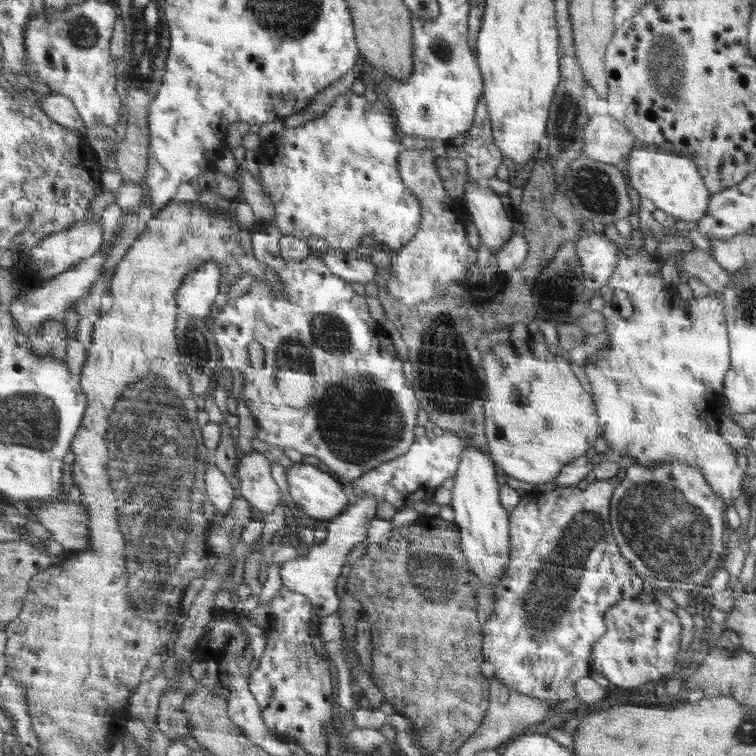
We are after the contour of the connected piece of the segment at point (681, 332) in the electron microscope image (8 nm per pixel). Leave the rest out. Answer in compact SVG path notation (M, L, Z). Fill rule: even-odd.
M642 247L622 249L618 254L618 264L610 280L601 286L597 295L602 295L604 308L601 311L605 320L604 332L608 334L608 342L599 350L600 358L586 365L586 376L597 403L597 415L600 417L601 436L606 440L608 448L620 452L624 462L635 462L652 468L658 461L672 458L689 462L697 466L705 475L712 489L721 496L722 501L732 502L742 494L742 478L744 472L736 464L736 452L730 448L719 432L724 412L720 406L725 404L724 374L730 369L728 364L728 335L724 322L723 306L716 300L712 302L710 295L706 298L694 299L694 302L678 302L678 296L670 296L664 290L664 280L660 276L660 266L656 256L649 256ZM616 290L628 294L634 311L626 319L619 315L613 304Z

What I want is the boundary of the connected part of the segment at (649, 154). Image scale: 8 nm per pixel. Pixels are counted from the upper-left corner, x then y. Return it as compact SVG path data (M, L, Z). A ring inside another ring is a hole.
M636 142L627 161L632 188L642 198L652 200L656 208L683 221L698 222L706 216L712 194L704 186L698 167L687 156Z

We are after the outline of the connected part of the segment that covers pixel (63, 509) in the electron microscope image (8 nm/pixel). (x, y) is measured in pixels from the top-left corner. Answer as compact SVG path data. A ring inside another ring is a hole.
M66 500L43 507L38 510L38 518L40 518L42 526L50 532L51 538L63 546L64 551L78 552L89 547L87 512L82 504Z

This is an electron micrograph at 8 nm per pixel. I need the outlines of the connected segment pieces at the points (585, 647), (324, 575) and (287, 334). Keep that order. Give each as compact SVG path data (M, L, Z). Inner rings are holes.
M617 476L611 479L598 480L588 483L584 490L579 489L576 484L563 489L556 488L551 491L538 492L537 496L521 497L518 505L512 510L509 516L512 518L510 522L510 543L509 548L509 565L505 568L499 583L495 586L495 601L493 615L486 620L484 626L484 643L482 643L482 652L484 652L486 662L495 665L494 677L501 680L504 686L511 690L520 692L530 698L536 700L550 701L557 705L560 701L569 701L577 697L576 682L585 676L589 676L590 668L589 660L591 658L591 650L598 638L605 634L608 630L605 627L603 616L606 610L613 607L616 603L624 599L636 599L642 593L642 580L638 576L637 569L622 556L616 539L613 537L612 524L609 521L609 504L613 500L613 492L620 484Z
M363 494L356 498L354 504L347 508L347 512L342 512L340 516L329 521L327 538L320 546L313 544L303 556L280 566L282 584L292 592L308 596L317 616L326 617L338 613L338 604L341 600L340 580L345 574L346 556L355 544L366 542L366 531L370 521L376 517L377 507L378 501L371 494Z
M270 226L264 232L253 233L252 238L254 259L280 277L282 292L278 294L266 282L254 280L244 296L228 299L218 315L207 320L208 326L212 328L210 333L220 348L222 364L230 371L238 368L242 372L243 396L258 427L256 437L282 450L293 448L302 455L316 456L328 466L332 474L352 482L376 466L408 452L414 440L418 402L402 372L402 360L396 358L388 334L380 332L382 328L378 328L378 322L370 318L366 300L358 296L348 282L330 272L325 262L316 255L296 262L285 262L279 248L282 236L278 227ZM250 342L258 342L264 349L266 361L261 370L254 370L250 365ZM276 354L281 357L285 354L286 361L300 362L304 368L310 368L310 373L315 378L314 400L310 405L292 408L286 404L276 406L272 402L275 392L279 392L276 383Z

